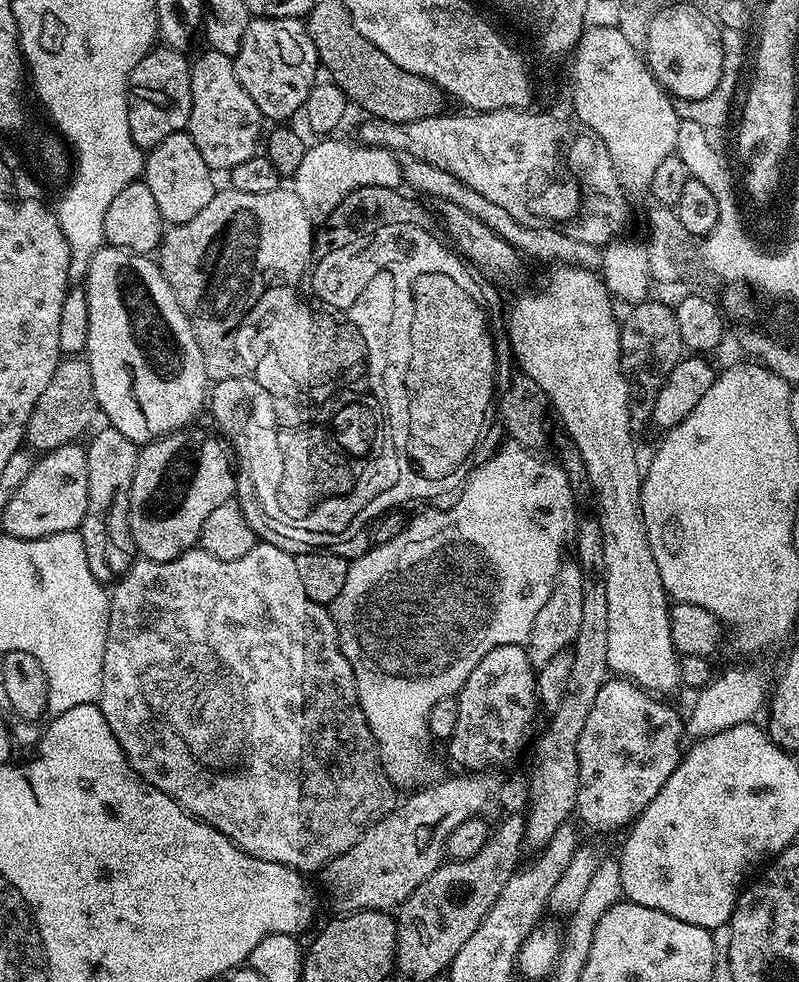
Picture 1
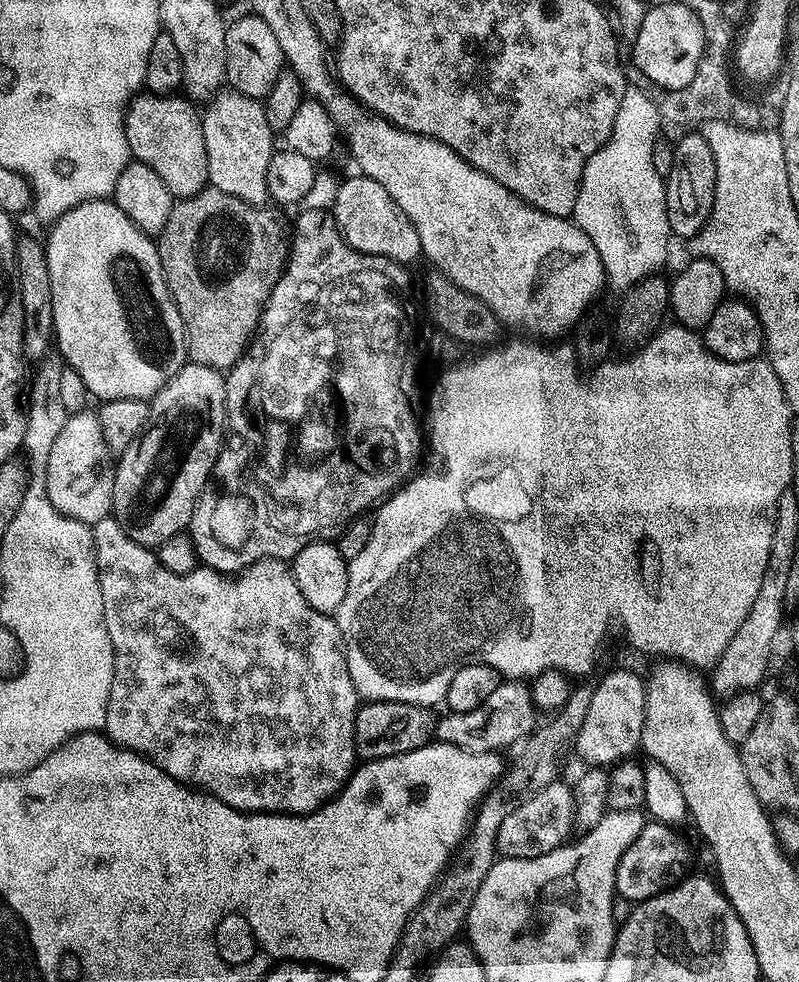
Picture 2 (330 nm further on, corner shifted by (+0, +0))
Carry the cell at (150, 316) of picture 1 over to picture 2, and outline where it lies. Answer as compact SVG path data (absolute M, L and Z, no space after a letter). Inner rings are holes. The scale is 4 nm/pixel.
M108 198L91 200L74 206L54 221L51 228L52 233L49 234L48 240L46 239L44 253L46 262L50 266L50 294L54 294L54 330L56 331L54 344L58 352L60 348L59 355L66 361L67 367L76 371L78 378L82 378L82 382L86 382L89 393L95 399L97 396L97 401L122 398L148 400L155 396L162 390L162 386L166 386L166 382L170 382L170 378L174 378L174 374L178 374L178 370L188 360L188 340L184 336L184 323L178 314L178 306L166 286L162 262L153 237L146 236L142 230L138 230L138 226L134 226L134 222L130 222L130 218L126 218L126 214L122 214L122 210L118 210L115 202Z

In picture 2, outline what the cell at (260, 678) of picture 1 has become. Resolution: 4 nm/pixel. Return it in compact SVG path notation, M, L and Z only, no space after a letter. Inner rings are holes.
M115 515L102 518L98 523L91 525L91 529L94 538L94 550L96 551L96 565L98 566L98 586L102 590L104 621L114 650L114 682L110 686L110 702L106 710L106 722L103 726L103 731L108 739L114 744L119 744L121 748L129 748L132 752L137 752L139 756L146 757L153 764L159 766L163 772L170 774L170 778L174 778L179 784L187 784L201 792L208 792L214 798L226 802L226 806L236 808L240 812L282 812L290 816L304 816L307 812L318 810L327 800L332 799L344 787L344 783L358 767L358 757L354 746L354 718L362 700L350 678L350 670L344 657L344 646L340 639L340 627L329 613L314 610L314 606L310 606L310 602L306 602L306 598L302 598L302 590L298 590L298 582L294 582L291 567L283 560L260 560L257 564L251 564L249 568L245 568L235 578L229 578L227 575L213 571L212 568L203 566L197 566L190 574L179 576L160 565L160 559L157 558L151 547L134 542L129 538L124 532L124 527L117 522Z

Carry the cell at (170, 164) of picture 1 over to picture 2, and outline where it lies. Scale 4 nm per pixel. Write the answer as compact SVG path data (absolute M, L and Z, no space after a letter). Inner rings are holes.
M144 90L133 96L128 103L128 111L124 113L131 159L150 166L150 170L166 182L166 190L170 190L174 198L193 196L209 187L206 138L202 134L204 122L196 108L197 105L183 95Z

